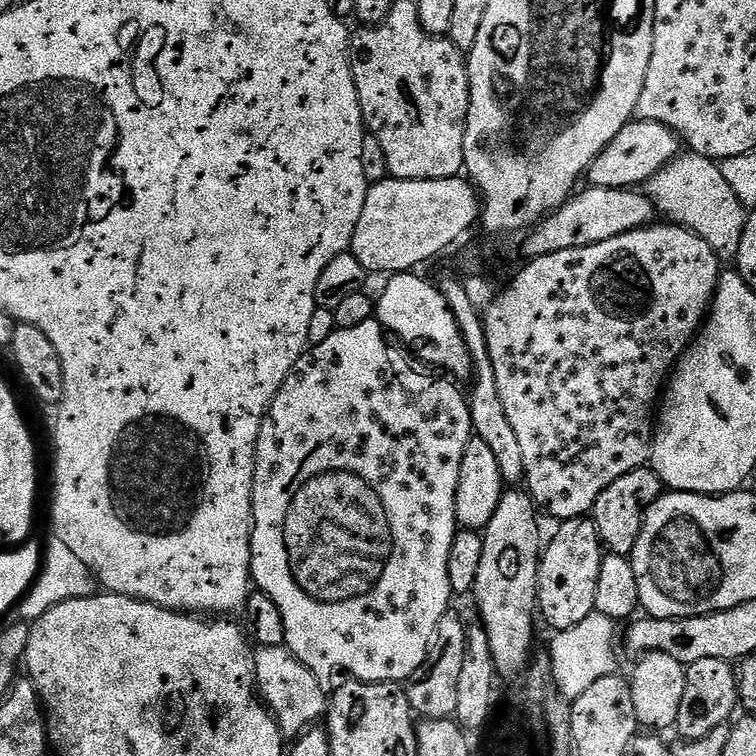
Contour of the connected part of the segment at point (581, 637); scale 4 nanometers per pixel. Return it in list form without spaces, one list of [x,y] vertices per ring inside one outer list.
[[[595,611],[578,626],[570,630],[562,630],[553,635],[550,651],[553,658],[553,674],[560,693],[569,701],[578,699],[594,682],[613,675],[616,668],[616,628],[617,621],[606,618],[606,614]]]

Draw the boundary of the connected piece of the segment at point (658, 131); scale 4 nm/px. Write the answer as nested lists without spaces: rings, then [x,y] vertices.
[[[636,118],[604,147],[604,152],[598,154],[598,158],[594,158],[594,162],[588,167],[586,180],[594,188],[635,189],[637,186],[647,185],[648,180],[658,174],[658,170],[665,168],[681,152],[682,141],[675,132],[658,122]]]

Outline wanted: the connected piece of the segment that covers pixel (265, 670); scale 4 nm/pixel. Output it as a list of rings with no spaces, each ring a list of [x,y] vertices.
[[[287,647],[255,649],[256,683],[258,695],[264,701],[264,707],[276,719],[276,724],[285,737],[295,738],[317,723],[325,715],[329,697],[324,696],[325,685],[306,665],[289,652]]]

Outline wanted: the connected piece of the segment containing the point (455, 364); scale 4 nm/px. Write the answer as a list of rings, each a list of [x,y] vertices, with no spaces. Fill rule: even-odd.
[[[415,271],[398,272],[387,277],[388,285],[375,301],[374,316],[393,337],[397,336],[414,355],[447,374],[453,381],[473,379],[470,350],[454,322],[454,314],[435,283],[416,276]]]

